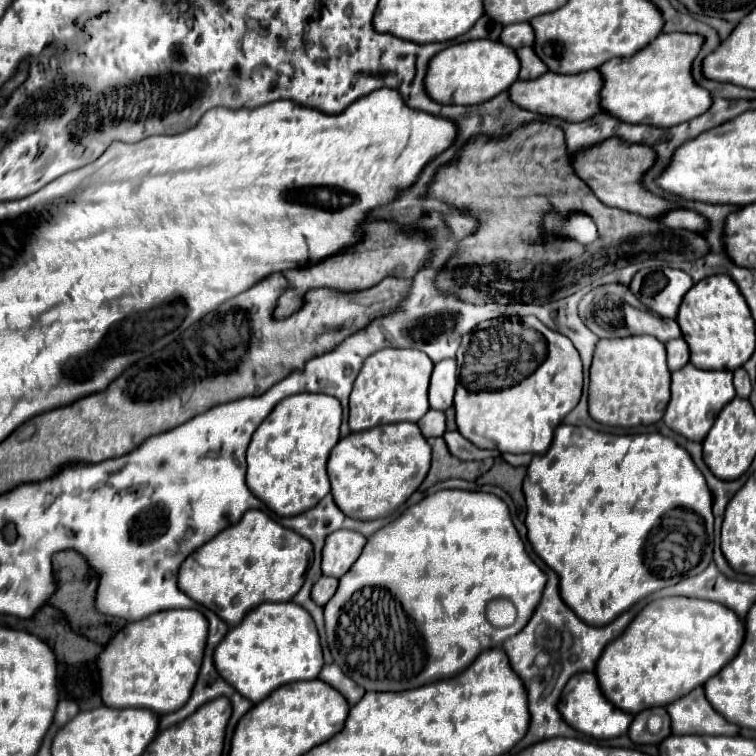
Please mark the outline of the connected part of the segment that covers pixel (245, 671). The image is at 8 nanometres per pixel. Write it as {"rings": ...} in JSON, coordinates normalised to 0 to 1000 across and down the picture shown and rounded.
{"rings":[[[386,795],[344,798],[283,858],[283,882],[291,896],[333,930],[344,930],[357,914],[384,901],[418,898],[426,880],[418,827],[410,811]]]}

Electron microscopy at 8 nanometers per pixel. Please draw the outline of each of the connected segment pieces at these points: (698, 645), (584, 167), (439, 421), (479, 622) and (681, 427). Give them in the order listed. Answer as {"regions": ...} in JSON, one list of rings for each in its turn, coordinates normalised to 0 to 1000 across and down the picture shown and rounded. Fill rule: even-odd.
{"regions":[[[[878,790],[857,798],[828,829],[828,835],[812,845],[812,851],[802,853],[802,861],[796,861],[791,877],[788,877],[788,896],[794,903],[796,917],[812,935],[828,940],[828,943],[847,943],[854,935],[865,933],[884,933],[892,925],[899,925],[902,919],[913,917],[918,909],[931,906],[942,893],[947,893],[966,872],[976,864],[981,848],[984,848],[984,824],[976,819],[971,808],[963,803],[931,795],[931,792],[915,792],[915,790]]],[[[804,184],[794,192],[786,192],[778,200],[770,200],[757,208],[757,218],[762,224],[762,231],[778,242],[783,255],[804,274],[817,274],[833,282],[844,282],[849,287],[870,290],[878,287],[884,279],[897,276],[894,269],[886,269],[857,250],[847,245],[852,229],[868,216],[868,200],[857,192],[831,192],[820,184]]],[[[569,541],[556,557],[553,565],[558,567],[561,578],[585,578],[587,575],[587,544]]],[[[585,647],[585,649],[577,649],[577,652],[566,655],[566,657],[561,657],[550,668],[540,671],[529,684],[524,684],[519,692],[505,697],[505,702],[497,702],[495,708],[487,710],[484,724],[479,726],[479,734],[474,737],[468,750],[463,750],[463,755],[458,761],[452,761],[452,766],[447,769],[447,782],[439,787],[437,798],[429,800],[434,856],[437,856],[437,864],[442,869],[442,877],[458,893],[463,893],[463,898],[468,898],[468,903],[474,903],[484,914],[537,914],[537,911],[550,911],[550,909],[566,906],[571,901],[593,898],[593,896],[606,893],[638,861],[651,858],[651,856],[661,856],[672,843],[677,843],[685,835],[690,835],[690,829],[698,824],[701,813],[706,811],[706,806],[709,806],[709,800],[712,800],[712,795],[717,790],[720,774],[722,774],[722,763],[712,753],[712,747],[698,737],[698,731],[693,726],[693,718],[690,718],[683,697],[677,694],[675,676],[672,676],[669,665],[661,657],[656,657],[651,652],[635,652],[635,649],[603,652],[598,647]],[[653,792],[672,792],[672,795],[680,798],[685,813],[683,813],[683,821],[675,829],[661,832],[661,829],[653,829],[653,827],[646,824],[643,803]]],[[[915,480],[905,483],[902,488],[889,493],[889,528],[884,533],[878,560],[897,575],[929,586],[937,575],[939,565],[944,562],[950,546],[960,533],[966,533],[974,525],[971,509],[968,509],[968,493],[966,491],[931,491],[918,485]]]]}

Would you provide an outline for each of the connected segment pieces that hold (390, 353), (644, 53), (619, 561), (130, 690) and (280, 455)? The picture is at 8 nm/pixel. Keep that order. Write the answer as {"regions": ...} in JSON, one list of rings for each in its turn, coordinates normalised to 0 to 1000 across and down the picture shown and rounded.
{"regions":[[[[503,462],[489,470],[481,478],[463,520],[463,567],[481,570],[505,560],[524,557],[550,560],[569,541],[566,509],[571,488],[574,480],[569,472],[553,462]]],[[[873,44],[862,57],[836,75],[807,78],[796,86],[796,147],[828,163],[854,163],[862,168],[889,168],[929,152],[939,139],[939,123],[923,115],[913,99],[913,86],[931,52],[907,44]]],[[[738,562],[733,570],[733,583],[720,602],[706,602],[704,612],[698,615],[698,626],[693,631],[693,657],[696,657],[696,697],[698,697],[698,716],[706,729],[730,750],[741,763],[741,787],[743,795],[778,827],[802,827],[812,821],[823,808],[833,806],[839,798],[852,792],[854,787],[894,774],[902,761],[915,758],[923,761],[937,750],[942,742],[942,652],[934,642],[931,628],[918,615],[915,604],[907,594],[902,594],[892,581],[878,578],[873,573],[847,573],[847,575],[804,575],[796,570],[786,570],[780,565],[757,565],[757,562]]],[[[222,806],[169,824],[127,872],[132,922],[140,935],[190,935],[206,946],[233,940],[246,930],[265,888],[275,821],[259,806]]],[[[394,520],[373,528],[344,560],[328,589],[325,642],[370,684],[389,684],[437,652],[431,610],[450,581],[450,530],[429,520]]]]}

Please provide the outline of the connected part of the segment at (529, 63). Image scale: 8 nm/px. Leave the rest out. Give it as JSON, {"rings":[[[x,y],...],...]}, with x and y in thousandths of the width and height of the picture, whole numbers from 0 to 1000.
{"rings":[[[688,62],[683,65],[683,73],[688,78],[688,104],[709,104],[725,94],[704,62]]]}

